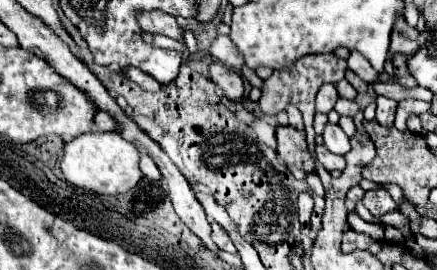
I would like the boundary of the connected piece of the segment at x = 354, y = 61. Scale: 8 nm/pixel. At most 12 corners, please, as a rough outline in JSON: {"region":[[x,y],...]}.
{"region":[[350,53],[348,69],[366,83],[378,73],[360,53]]}

